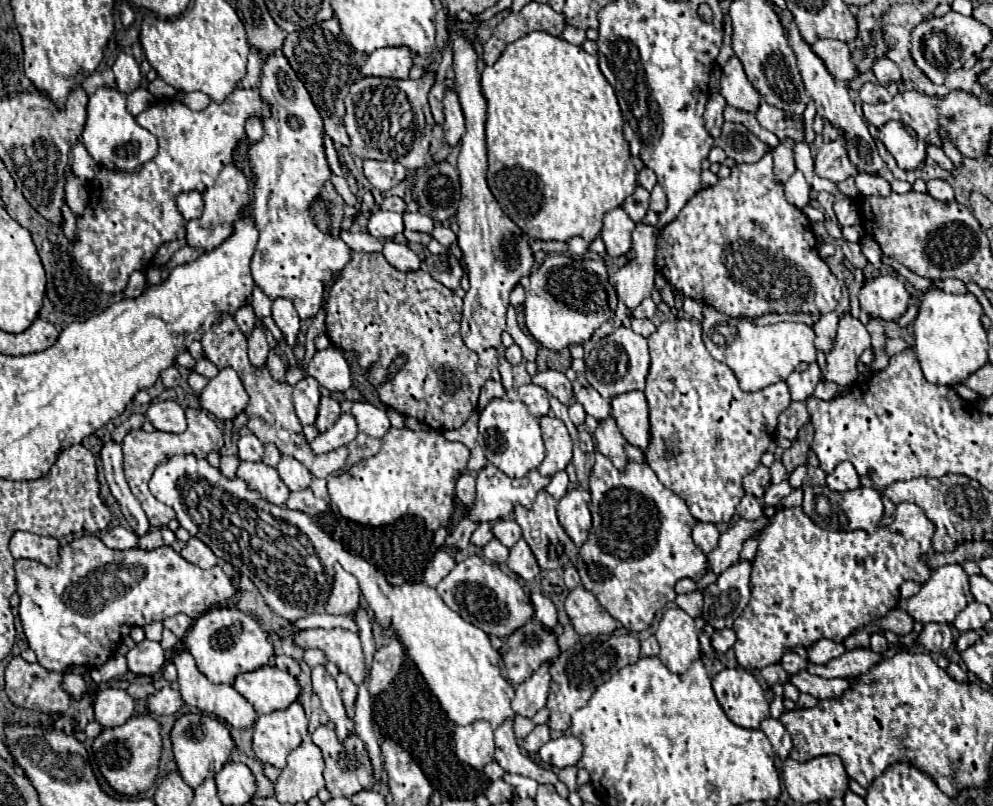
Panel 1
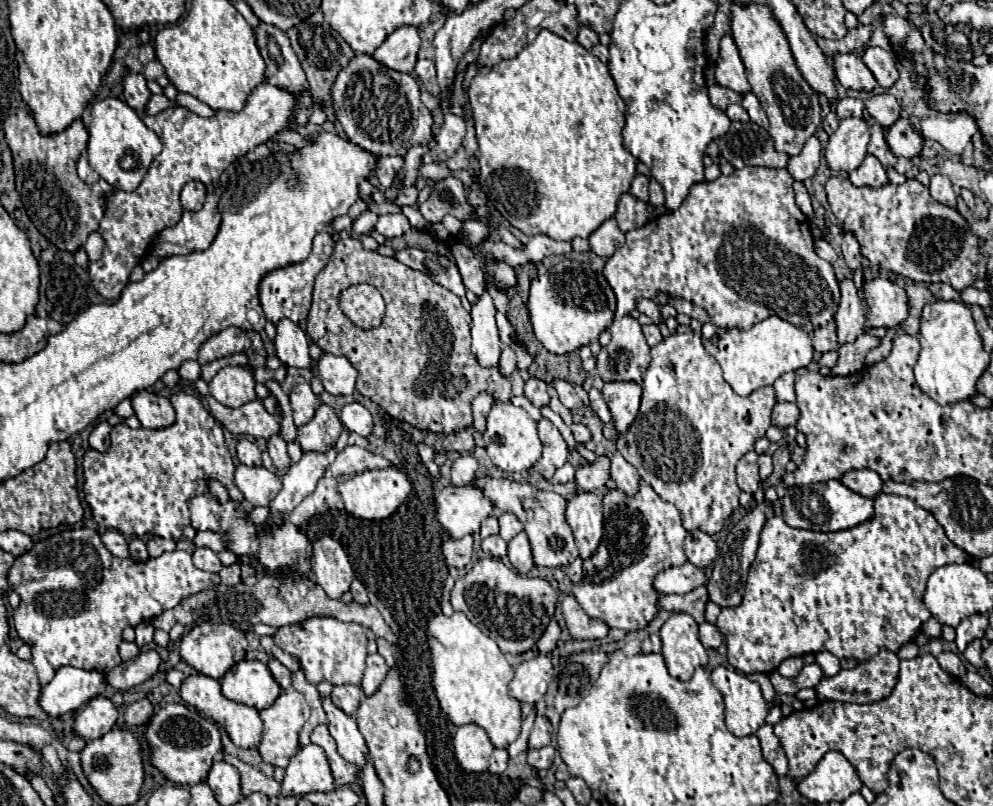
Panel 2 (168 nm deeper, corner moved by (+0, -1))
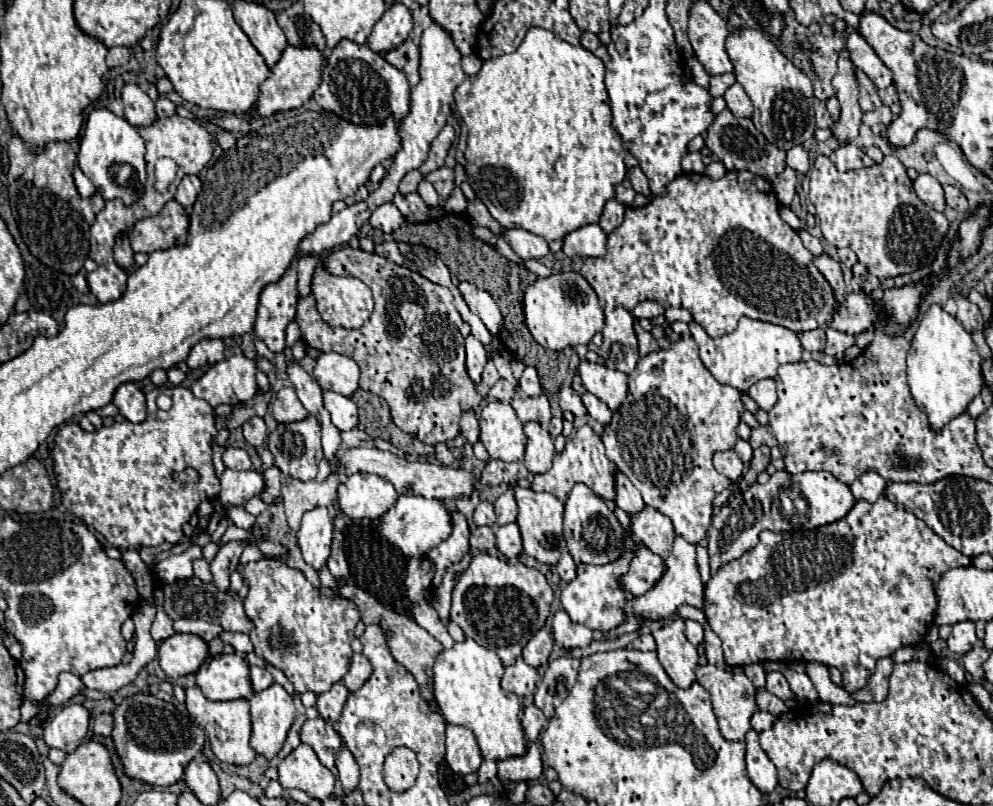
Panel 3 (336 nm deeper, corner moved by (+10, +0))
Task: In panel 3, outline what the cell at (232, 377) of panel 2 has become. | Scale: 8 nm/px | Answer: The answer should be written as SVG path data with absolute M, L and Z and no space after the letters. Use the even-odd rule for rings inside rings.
M238 354L216 362L192 384L190 390L212 408L218 404L248 402L256 394L256 360Z

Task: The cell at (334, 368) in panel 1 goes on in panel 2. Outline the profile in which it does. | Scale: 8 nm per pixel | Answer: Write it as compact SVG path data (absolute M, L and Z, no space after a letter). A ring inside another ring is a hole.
M324 353L318 359L318 379L330 395L352 395L356 383L356 369L346 357Z

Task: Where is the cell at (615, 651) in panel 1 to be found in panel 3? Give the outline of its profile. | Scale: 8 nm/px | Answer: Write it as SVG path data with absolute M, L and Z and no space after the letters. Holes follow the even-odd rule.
M572 656L556 658L548 664L544 678L538 682L534 704L544 712L546 718L554 716L554 710L558 708L558 702L562 702L570 688L576 684L580 660Z

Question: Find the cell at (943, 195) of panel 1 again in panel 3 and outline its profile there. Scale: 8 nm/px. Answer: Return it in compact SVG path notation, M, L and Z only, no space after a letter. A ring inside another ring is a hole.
M920 174L920 176L914 180L914 190L916 190L918 198L920 198L926 206L934 208L936 212L944 212L944 208L946 208L944 190L942 190L940 182L938 182L934 176L930 176L930 174Z

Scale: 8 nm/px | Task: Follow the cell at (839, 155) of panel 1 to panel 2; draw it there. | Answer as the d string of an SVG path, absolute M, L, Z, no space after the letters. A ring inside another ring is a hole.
M842 119L840 127L830 135L826 145L826 163L832 171L854 171L868 155L866 145L870 139L870 121Z

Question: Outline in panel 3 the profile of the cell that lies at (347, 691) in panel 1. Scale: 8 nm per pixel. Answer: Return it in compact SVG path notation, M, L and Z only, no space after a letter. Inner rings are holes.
M342 682L334 684L328 692L320 694L320 696L318 696L318 704L316 704L320 716L322 716L326 722L336 724L338 718L340 718L340 714L342 714L342 708L344 708L344 704L346 704L348 694L350 694L350 692L348 692L348 688L346 688Z

